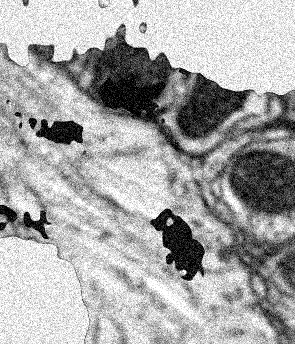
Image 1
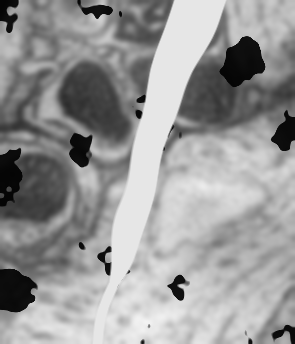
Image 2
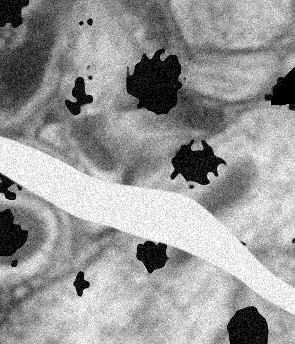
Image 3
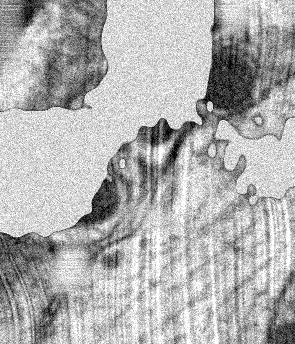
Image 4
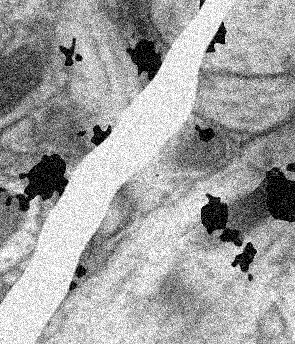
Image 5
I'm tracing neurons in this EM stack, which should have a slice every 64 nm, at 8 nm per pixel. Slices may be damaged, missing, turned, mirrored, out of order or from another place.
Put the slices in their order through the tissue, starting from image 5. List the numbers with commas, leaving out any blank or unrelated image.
5, 3, 4, 1, 2

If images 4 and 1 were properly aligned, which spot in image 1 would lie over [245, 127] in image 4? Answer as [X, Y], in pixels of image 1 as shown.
[87, 116]

